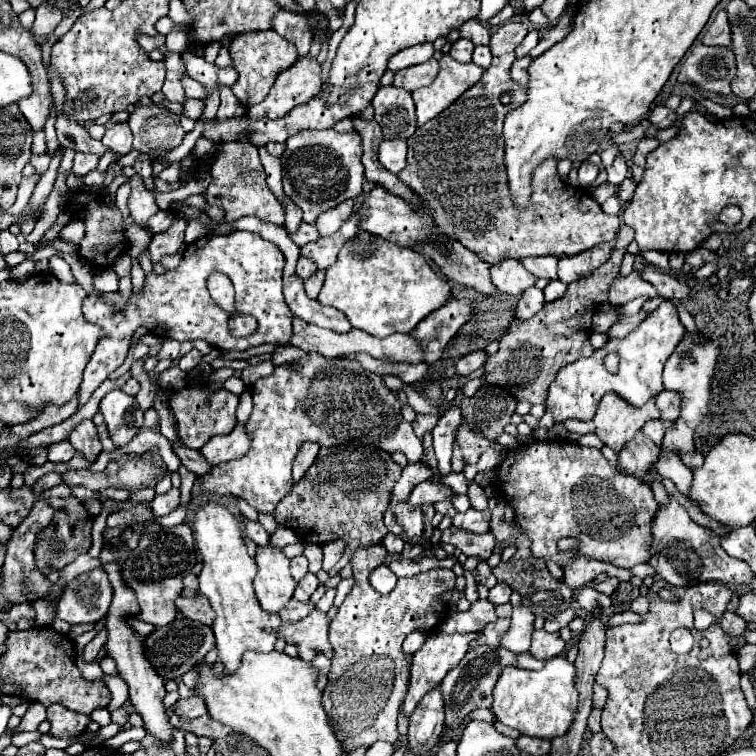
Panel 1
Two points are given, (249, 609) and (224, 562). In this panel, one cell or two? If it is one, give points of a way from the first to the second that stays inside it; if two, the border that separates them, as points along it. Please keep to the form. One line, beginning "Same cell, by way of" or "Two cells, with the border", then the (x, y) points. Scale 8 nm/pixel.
Same cell, by way of (227, 584)

